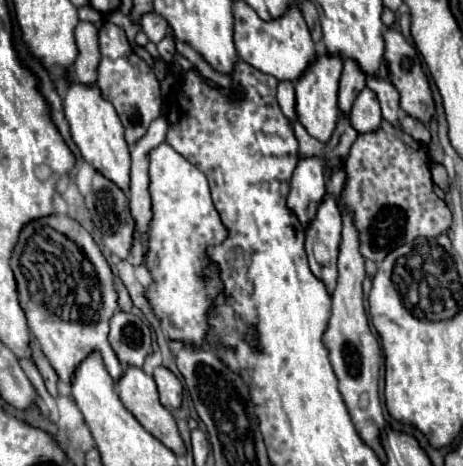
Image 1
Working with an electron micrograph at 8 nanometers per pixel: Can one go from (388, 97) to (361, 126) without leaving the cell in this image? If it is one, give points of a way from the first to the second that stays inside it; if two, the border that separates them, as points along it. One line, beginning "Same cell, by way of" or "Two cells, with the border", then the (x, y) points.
Two cells, with the border (366, 86), (377, 94), (378, 102), (380, 103), (382, 109), (382, 119)

